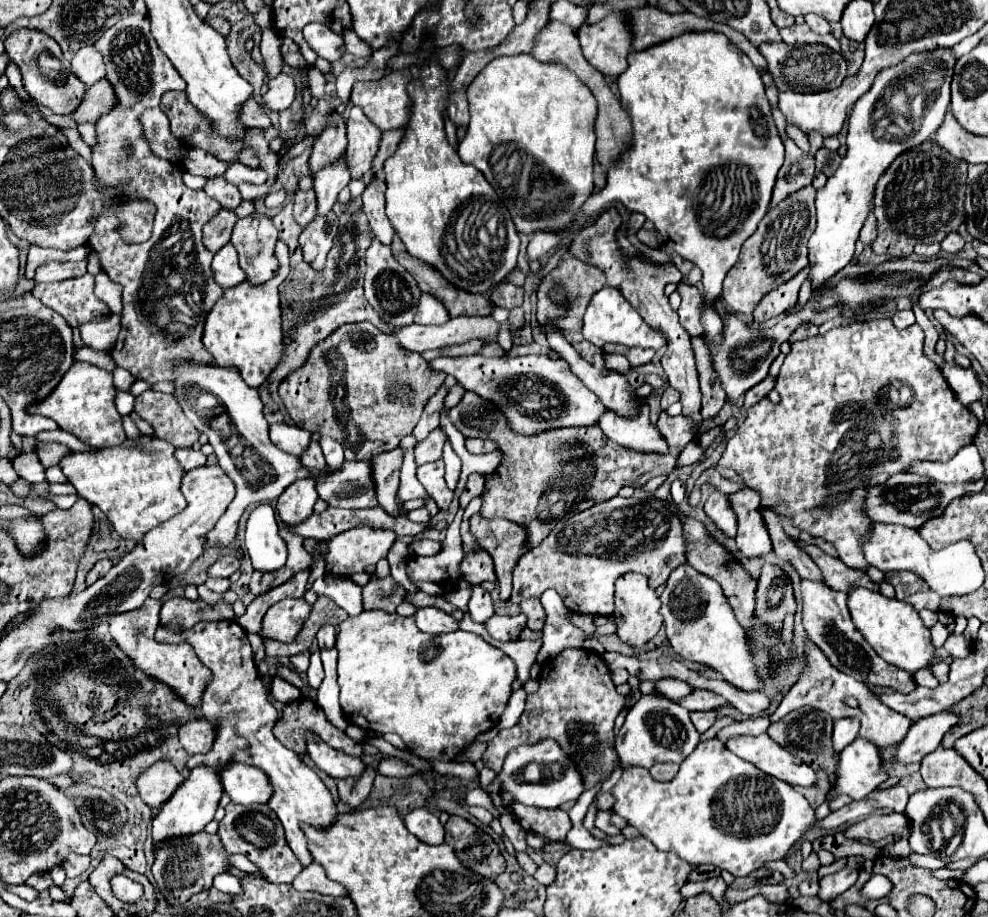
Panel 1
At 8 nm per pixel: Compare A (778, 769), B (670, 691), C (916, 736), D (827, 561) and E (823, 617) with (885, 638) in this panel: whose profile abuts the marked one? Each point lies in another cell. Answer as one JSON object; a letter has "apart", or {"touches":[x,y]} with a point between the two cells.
{"A":"apart","B":"apart","C":"apart","D":{"touches":[862,586]},"E":{"touches":[868,642]}}

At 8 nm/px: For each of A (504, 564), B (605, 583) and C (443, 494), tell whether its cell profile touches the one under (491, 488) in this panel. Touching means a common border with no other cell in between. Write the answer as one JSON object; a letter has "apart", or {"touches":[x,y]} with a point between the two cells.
{"A":{"touches":[508,520]},"B":{"touches":[546,537]},"C":"apart"}

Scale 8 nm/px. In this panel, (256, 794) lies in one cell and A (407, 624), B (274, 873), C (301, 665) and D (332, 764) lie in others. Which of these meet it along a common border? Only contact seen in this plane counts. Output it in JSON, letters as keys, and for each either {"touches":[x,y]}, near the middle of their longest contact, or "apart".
{"A":"apart","B":{"touches":[247,805]},"C":"apart","D":"apart"}

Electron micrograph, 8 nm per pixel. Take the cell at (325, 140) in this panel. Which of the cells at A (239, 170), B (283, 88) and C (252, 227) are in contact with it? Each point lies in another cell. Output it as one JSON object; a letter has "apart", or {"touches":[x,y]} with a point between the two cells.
{"A":"apart","B":"apart","C":"apart"}

